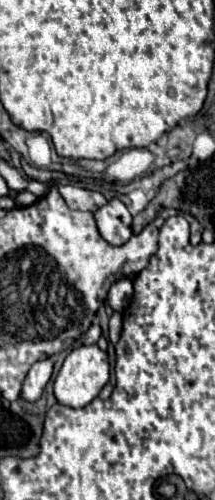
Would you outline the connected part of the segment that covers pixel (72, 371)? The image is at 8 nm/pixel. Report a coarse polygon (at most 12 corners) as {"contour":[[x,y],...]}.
{"contour":[[99,345],[65,357],[53,383],[61,405],[81,409],[109,383]]}

